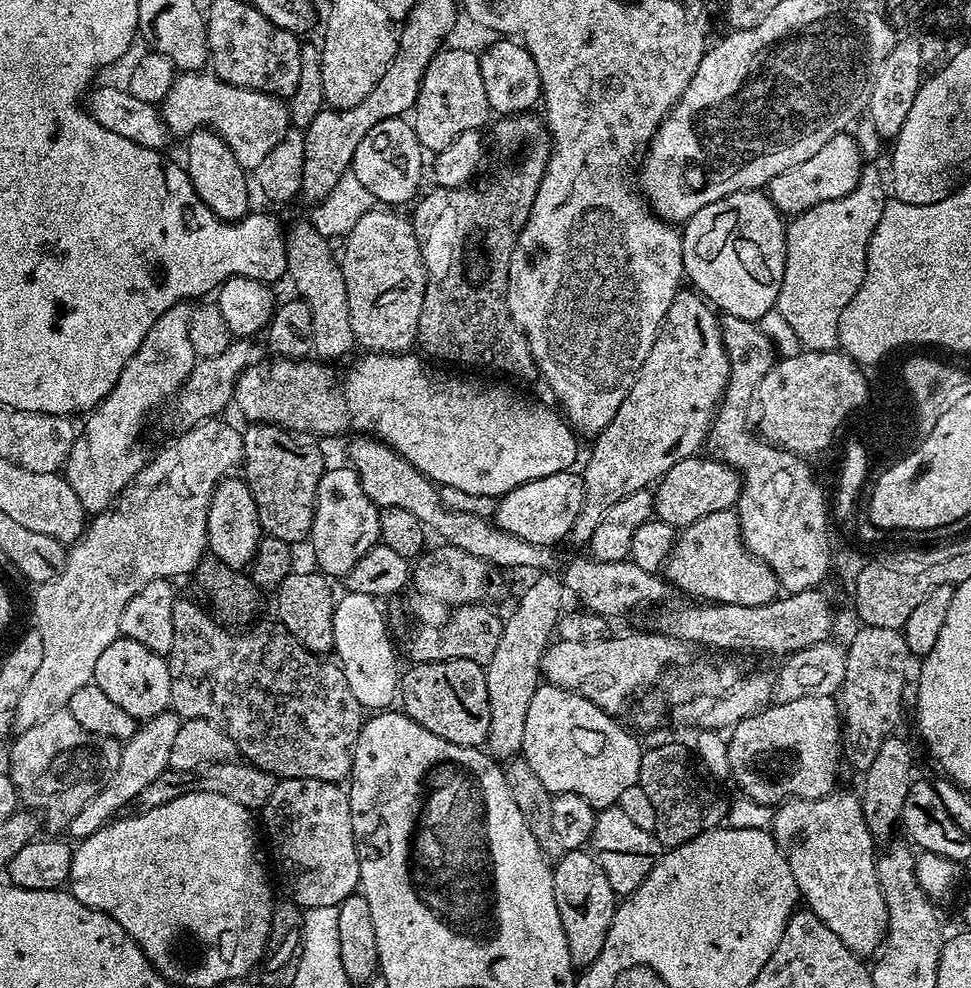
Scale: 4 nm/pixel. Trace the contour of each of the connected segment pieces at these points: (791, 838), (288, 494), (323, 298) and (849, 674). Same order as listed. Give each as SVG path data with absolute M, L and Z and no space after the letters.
M840 791L813 800L783 801L773 811L777 812L770 831L794 874L803 903L808 903L807 911L822 918L855 956L868 958L879 953L888 933L888 911L876 873L878 844L866 826L859 795Z
M252 422L247 427L242 432L242 479L247 482L250 494L254 494L261 529L267 535L282 538L282 542L299 545L299 540L309 539L312 530L316 491L326 467L324 456L319 446L312 444L311 435L297 434L276 424Z
M311 222L296 224L286 232L283 241L288 263L287 279L292 279L296 287L295 295L310 306L312 319L312 352L321 361L337 362L351 348L357 347L354 334L350 328L350 312L347 310L345 279L342 278L340 261L337 253L332 253L329 241L319 234Z
M860 626L856 637L847 641L846 678L838 696L842 717L842 746L845 759L852 762L857 773L870 770L882 742L897 731L900 706L904 702L904 671L908 668L910 653L906 638L899 628Z

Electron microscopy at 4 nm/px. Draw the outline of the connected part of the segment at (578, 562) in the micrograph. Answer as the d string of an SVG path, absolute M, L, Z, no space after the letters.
M590 556L576 558L563 570L562 579L565 589L571 595L573 593L583 607L607 618L614 618L642 604L659 605L667 601L671 597L669 594L672 594L671 585L661 575L644 570L631 559L602 562L593 560Z

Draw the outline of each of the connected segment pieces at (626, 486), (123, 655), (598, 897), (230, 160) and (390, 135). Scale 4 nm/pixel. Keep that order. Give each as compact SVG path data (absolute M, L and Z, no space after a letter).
M699 292L676 293L654 346L650 346L650 354L646 354L646 362L642 362L642 370L630 386L630 394L622 398L618 414L595 437L596 445L582 471L584 501L570 533L574 543L587 545L594 530L598 530L598 522L602 522L602 514L614 502L655 485L674 462L695 456L705 447L730 374L721 323L713 305Z
M118 639L106 650L102 650L102 658L98 658L98 666L94 666L94 683L114 701L122 706L126 714L130 714L137 722L143 722L169 711L171 674L165 657L146 650L133 640Z
M568 850L555 861L552 869L554 902L558 902L558 914L562 918L562 930L570 946L573 965L587 966L598 958L606 942L606 934L616 913L618 897L606 878L606 870L588 850Z
M201 130L191 132L186 137L188 144L188 164L186 163L186 171L190 182L194 186L194 190L198 194L198 198L202 200L208 209L216 215L219 220L225 222L235 222L242 219L243 216L249 215L250 207L248 208L248 184L250 188L250 180L246 177L246 169L240 165L238 158L234 158L234 154L225 142L216 132Z
M393 118L378 122L378 126L374 126L362 142L358 142L358 150L354 150L350 171L370 192L373 201L384 206L406 203L419 190L420 175L426 172L425 149L420 147L415 127L406 121L404 118Z

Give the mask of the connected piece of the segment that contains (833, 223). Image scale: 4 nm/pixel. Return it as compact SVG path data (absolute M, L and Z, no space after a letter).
M865 167L853 192L815 204L787 221L786 266L775 311L780 312L807 351L830 352L839 345L838 318L842 318L850 298L858 294L858 286L862 286L868 243L885 203L885 177L880 177L878 169Z

